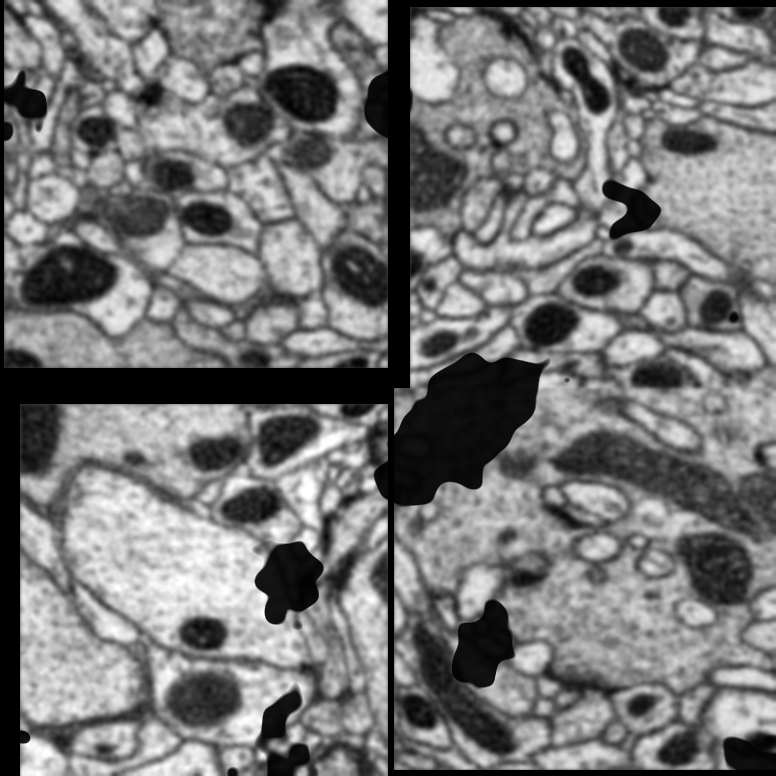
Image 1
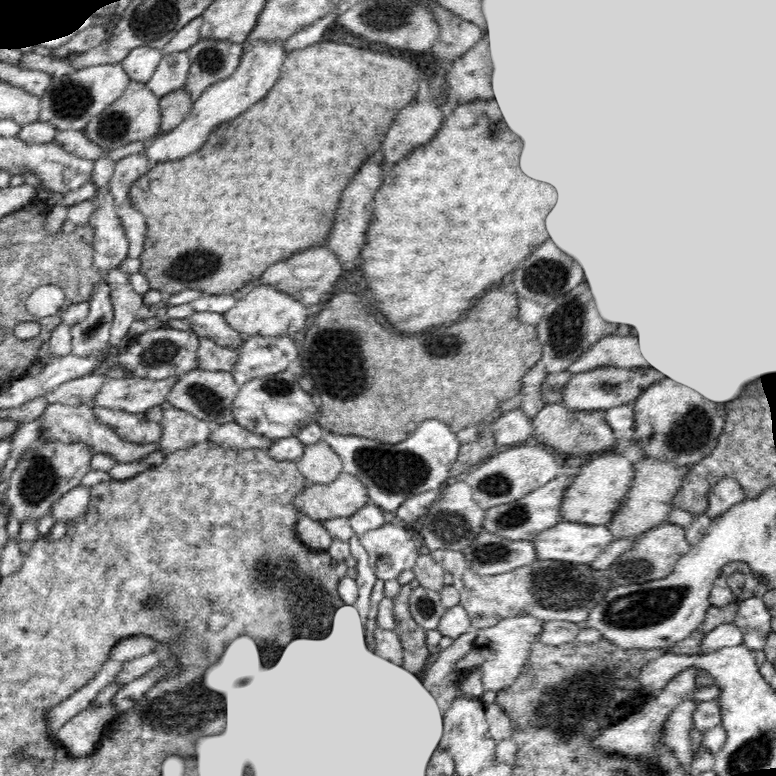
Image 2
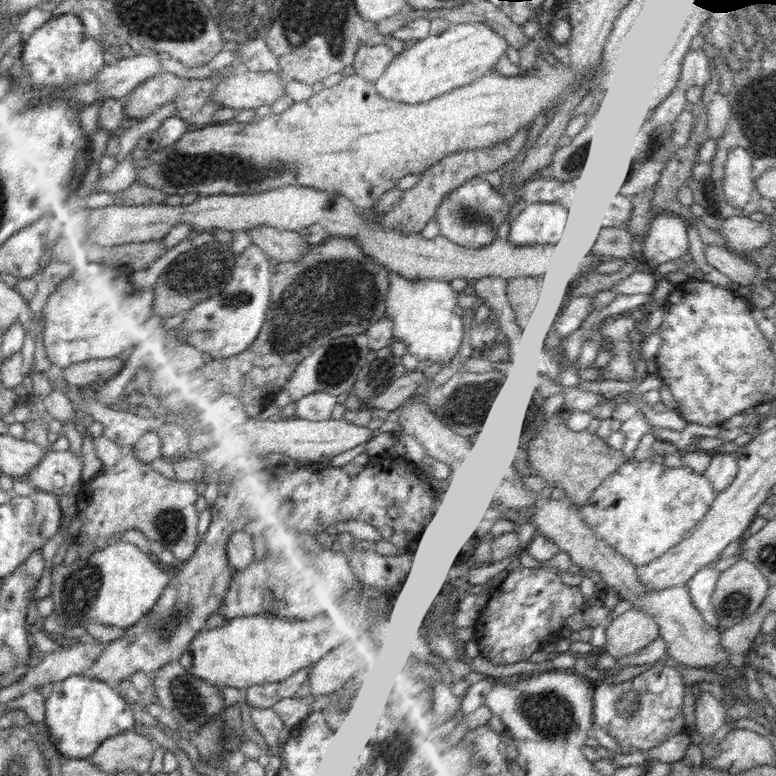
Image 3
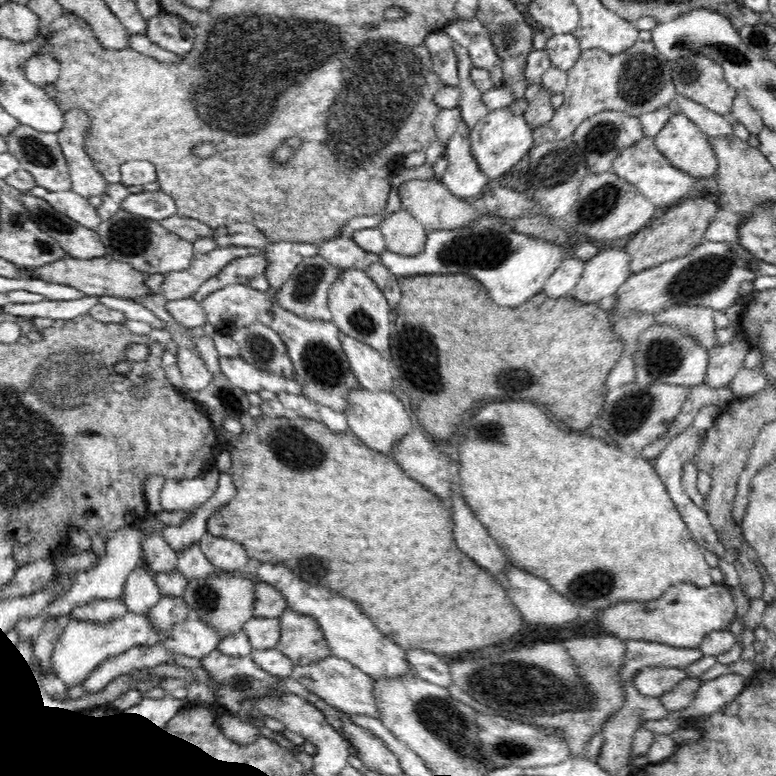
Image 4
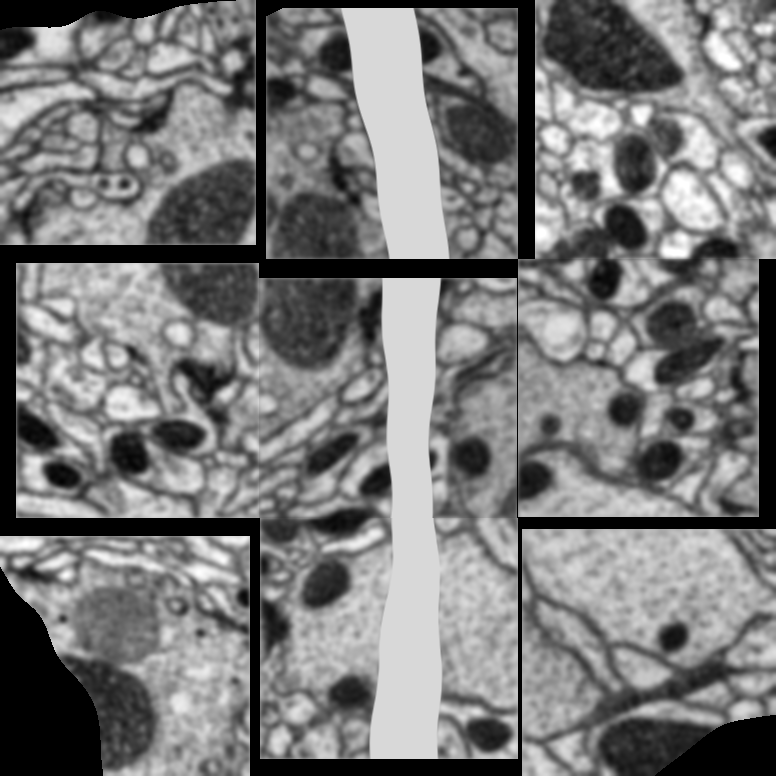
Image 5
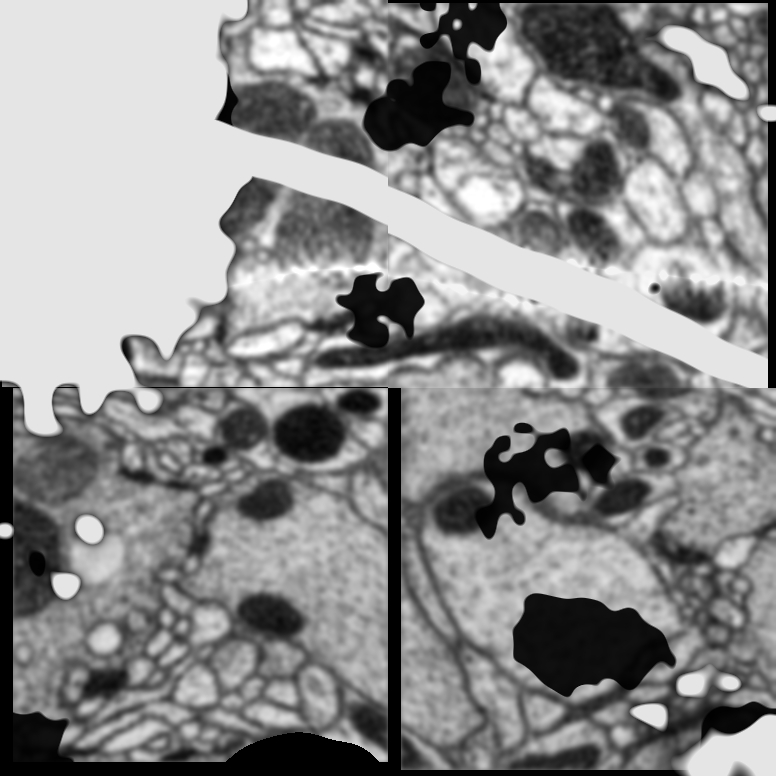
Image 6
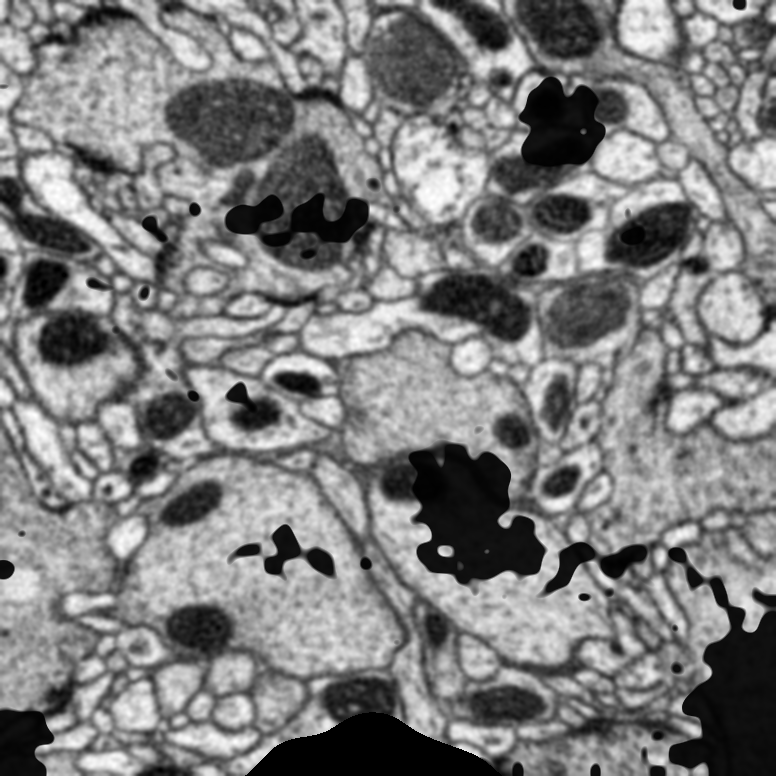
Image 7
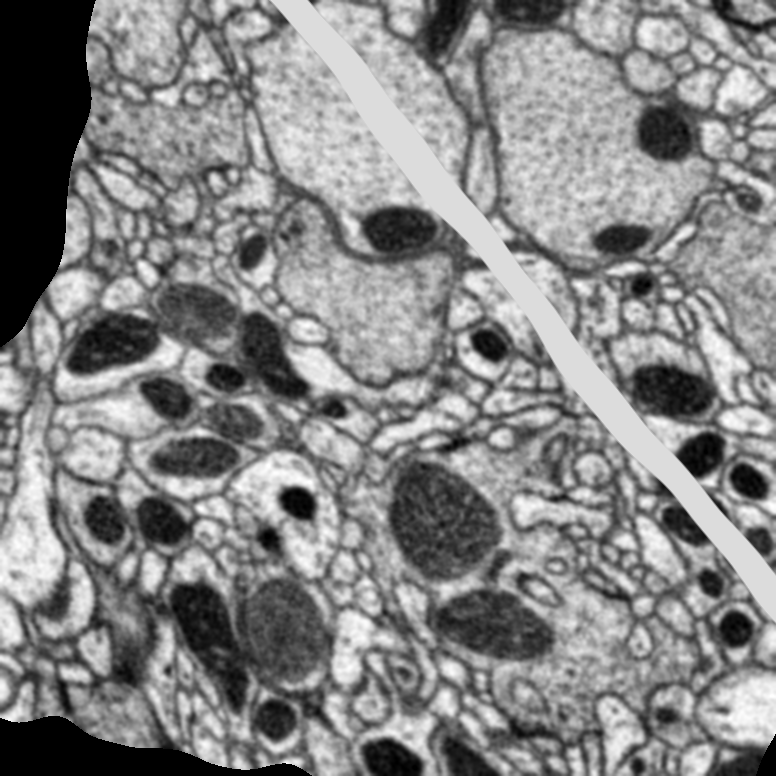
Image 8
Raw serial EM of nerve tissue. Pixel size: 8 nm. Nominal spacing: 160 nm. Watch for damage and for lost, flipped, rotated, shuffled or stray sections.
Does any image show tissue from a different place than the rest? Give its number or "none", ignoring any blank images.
3

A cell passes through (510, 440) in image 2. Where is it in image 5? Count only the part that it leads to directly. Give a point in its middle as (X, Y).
(626, 342)

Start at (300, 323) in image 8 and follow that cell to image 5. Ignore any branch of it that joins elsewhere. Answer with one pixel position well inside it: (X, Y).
(562, 331)

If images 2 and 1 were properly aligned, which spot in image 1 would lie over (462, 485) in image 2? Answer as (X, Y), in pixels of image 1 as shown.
(164, 268)

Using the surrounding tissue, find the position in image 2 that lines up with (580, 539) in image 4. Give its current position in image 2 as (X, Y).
(477, 164)

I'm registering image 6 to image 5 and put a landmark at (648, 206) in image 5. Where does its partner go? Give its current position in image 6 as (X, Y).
(607, 206)

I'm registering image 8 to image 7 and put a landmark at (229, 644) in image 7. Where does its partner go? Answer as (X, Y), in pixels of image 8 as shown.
(642, 107)

